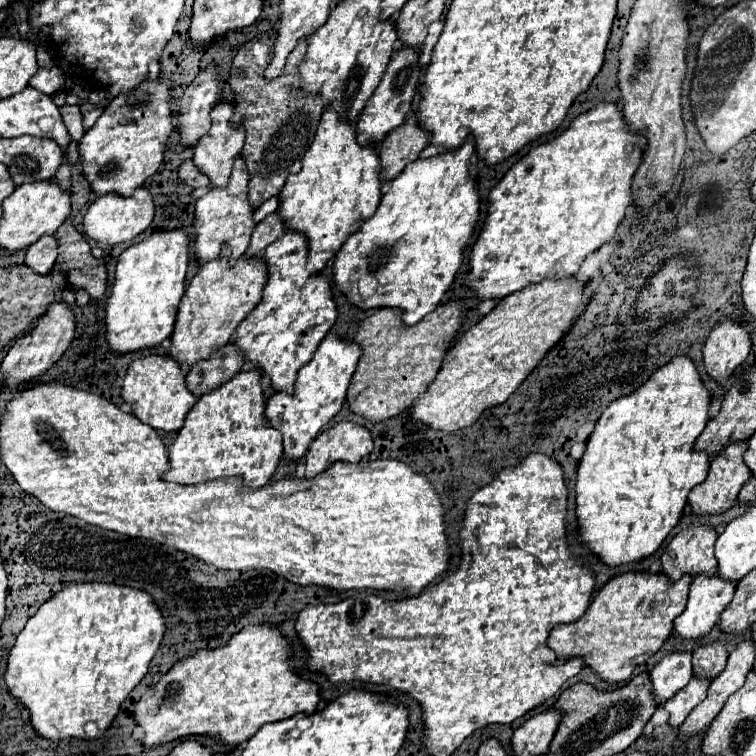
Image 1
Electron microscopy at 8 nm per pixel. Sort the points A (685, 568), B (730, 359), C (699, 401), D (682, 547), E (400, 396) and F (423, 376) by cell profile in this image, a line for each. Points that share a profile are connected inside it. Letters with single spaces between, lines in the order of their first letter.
A D
B
C
E F

